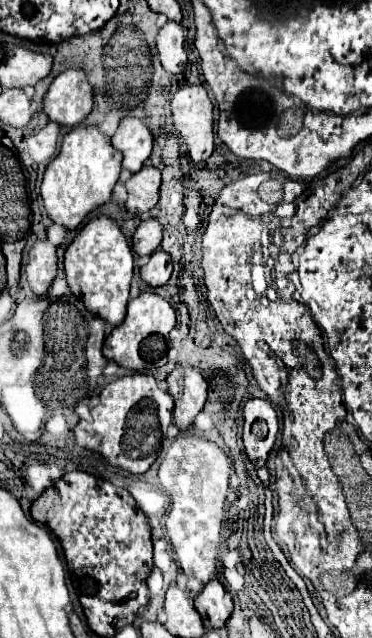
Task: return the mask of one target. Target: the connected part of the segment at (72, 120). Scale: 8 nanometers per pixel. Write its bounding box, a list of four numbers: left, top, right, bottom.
[43,69,93,127]

